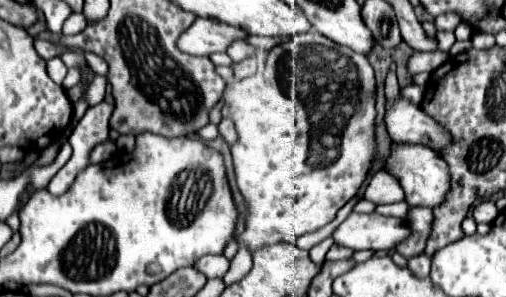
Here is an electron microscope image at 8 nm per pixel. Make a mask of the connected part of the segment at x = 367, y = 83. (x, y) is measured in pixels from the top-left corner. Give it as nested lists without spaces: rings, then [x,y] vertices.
[[[324,36],[318,38],[318,44],[296,44],[292,40],[286,40],[286,42],[278,44],[276,48],[272,48],[268,52],[268,60],[266,60],[266,66],[264,66],[262,72],[230,84],[224,90],[222,100],[230,108],[230,118],[234,120],[236,132],[238,132],[238,142],[232,146],[232,160],[234,160],[238,190],[244,196],[246,206],[248,206],[246,228],[238,236],[238,242],[244,242],[250,252],[254,248],[262,246],[262,244],[296,242],[296,238],[300,238],[302,234],[316,232],[318,228],[332,222],[336,218],[336,212],[350,198],[354,198],[358,194],[358,190],[364,184],[368,172],[372,170],[372,162],[376,158],[376,136],[374,136],[374,128],[376,128],[376,106],[374,106],[374,102],[376,102],[376,80],[374,80],[374,70],[372,70],[366,56],[356,54],[346,46],[340,46],[340,44],[336,44],[336,42],[332,42]]]

